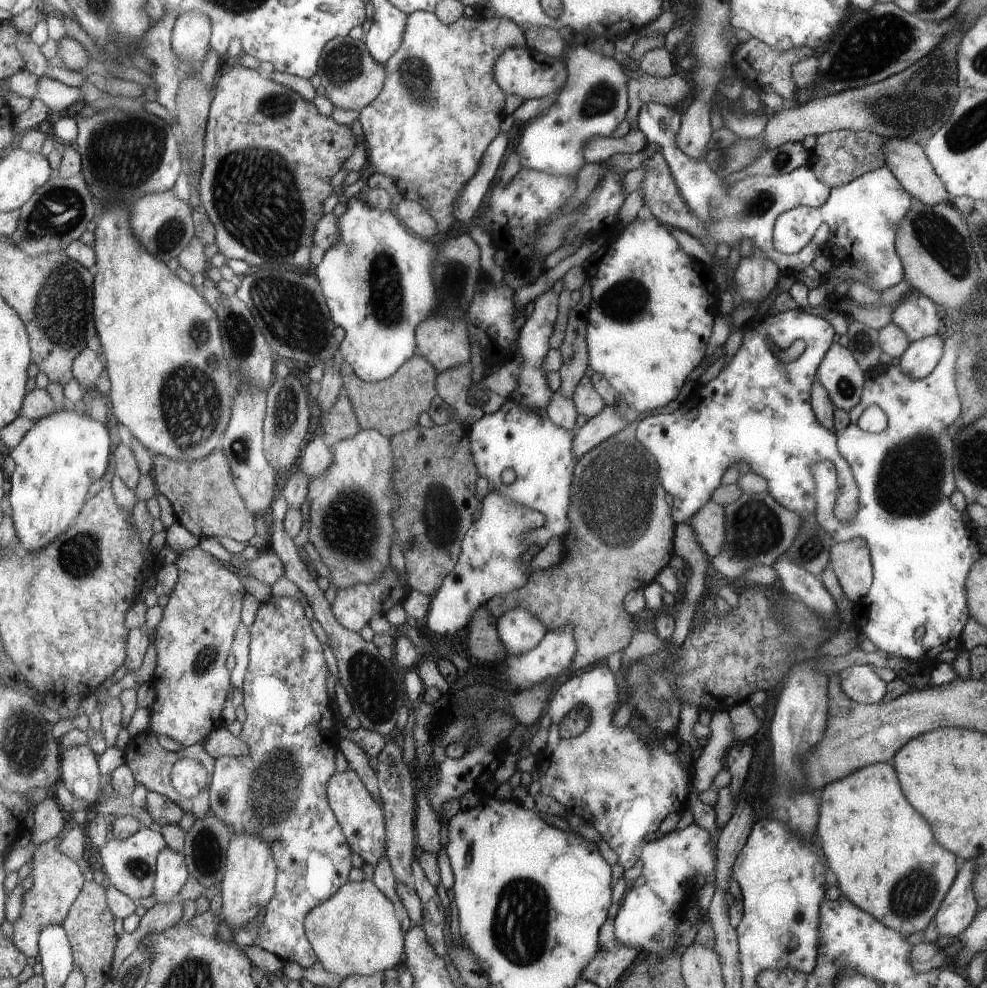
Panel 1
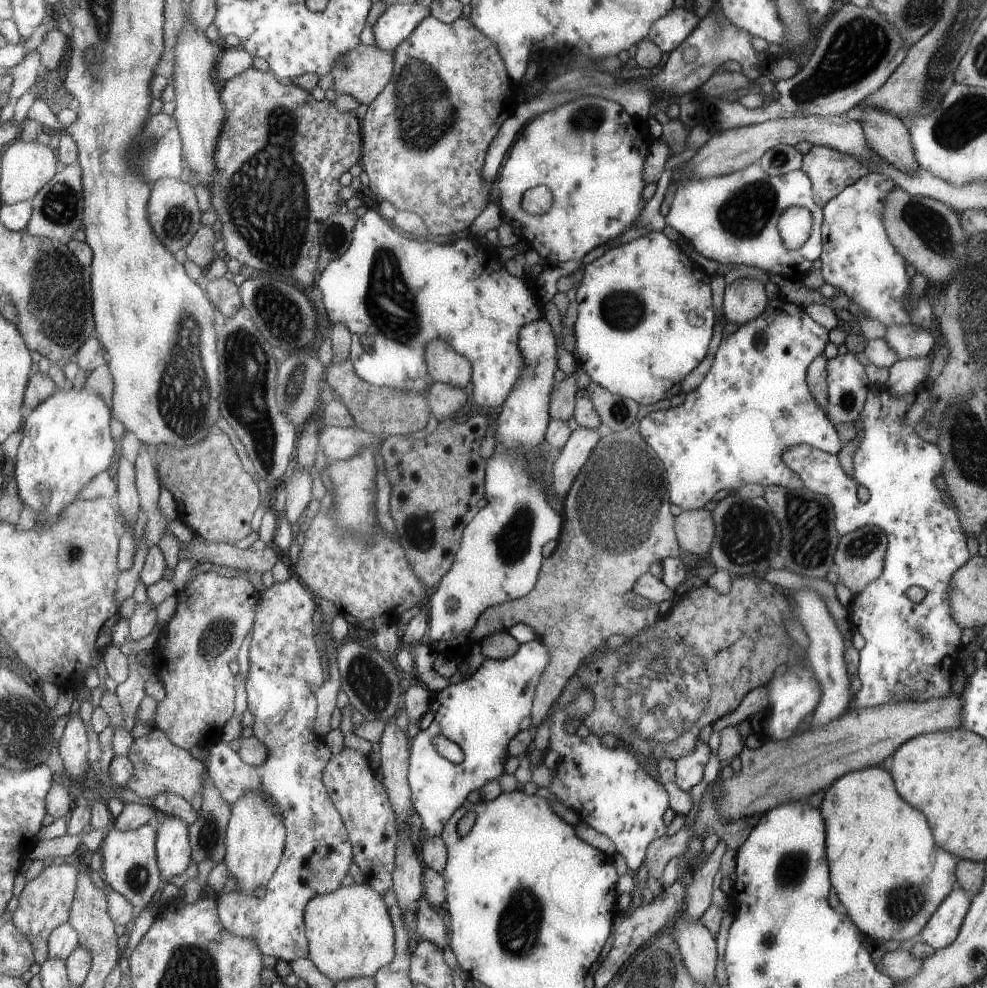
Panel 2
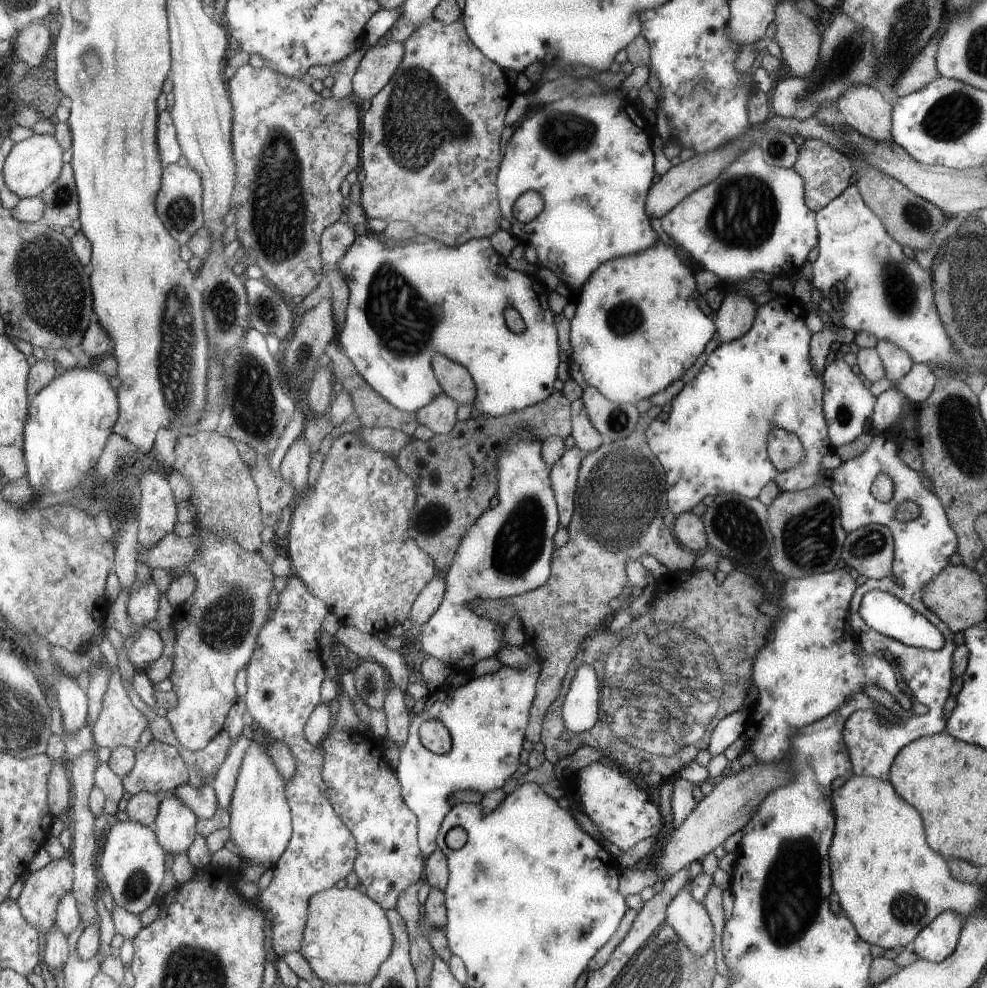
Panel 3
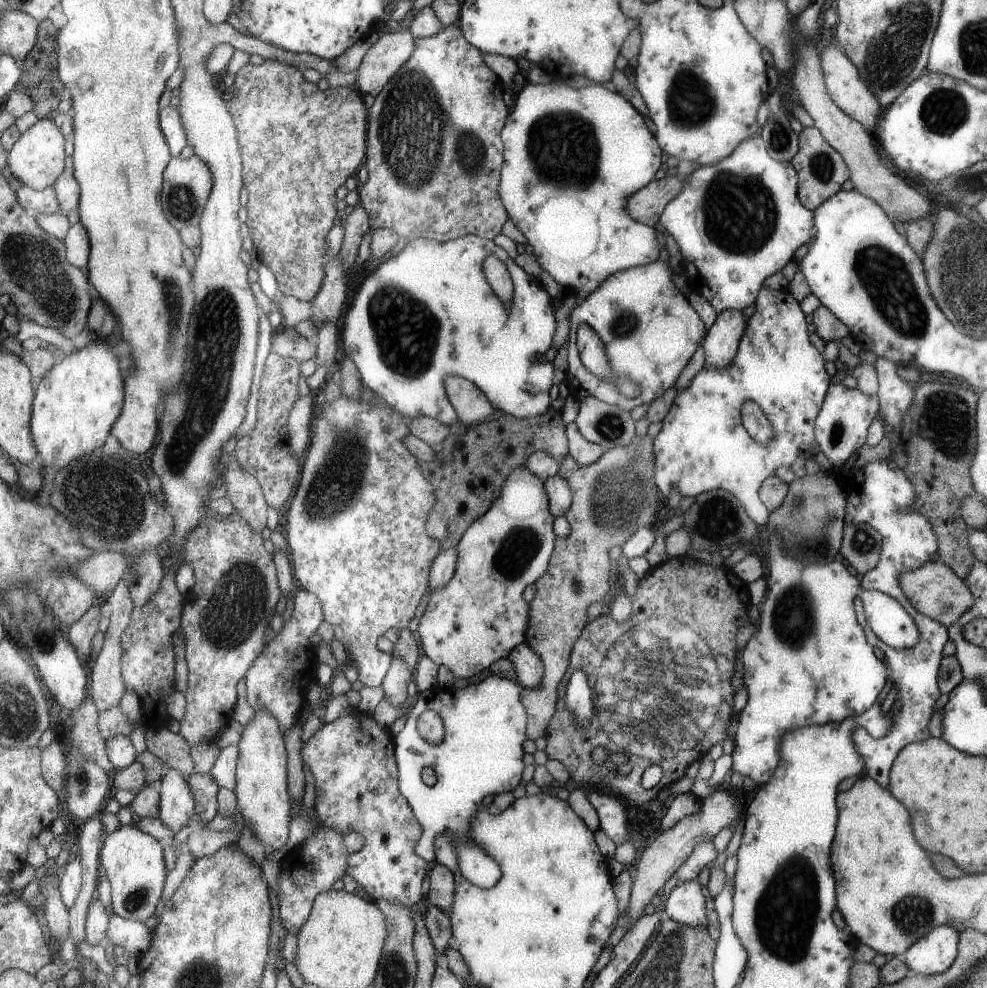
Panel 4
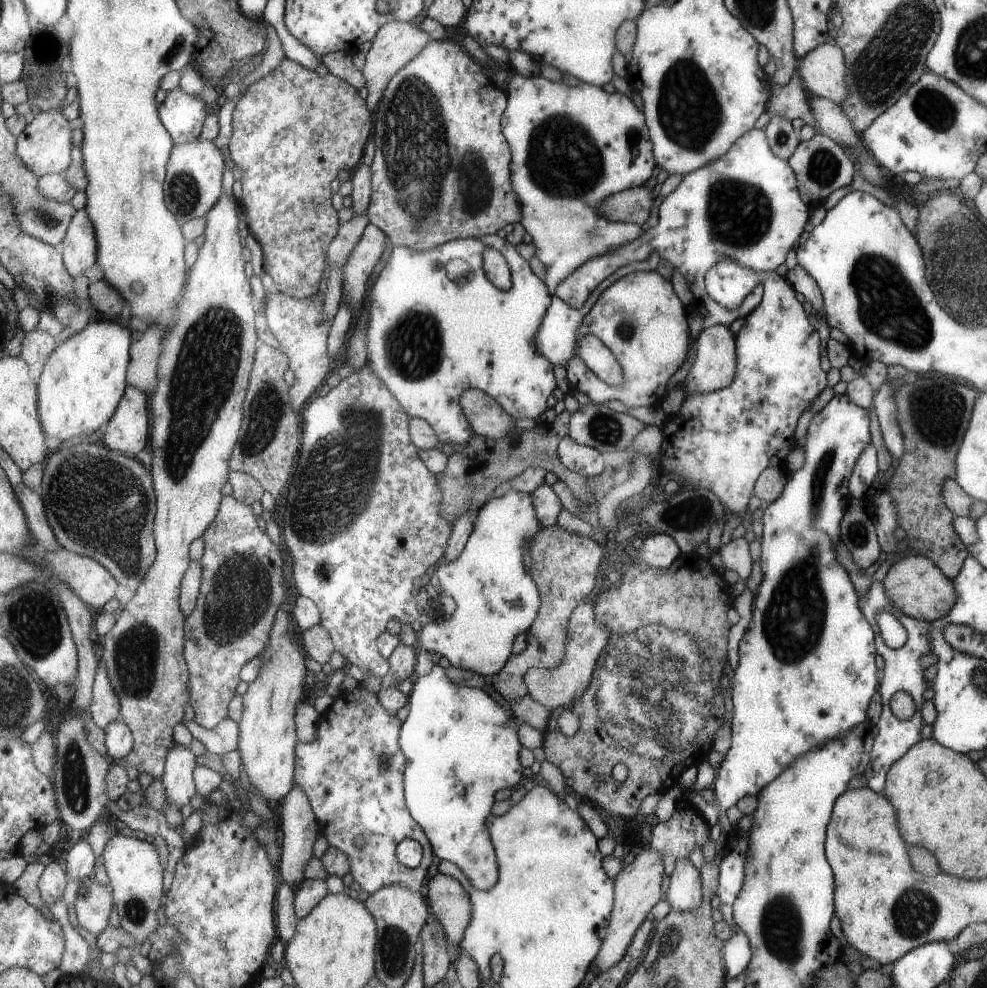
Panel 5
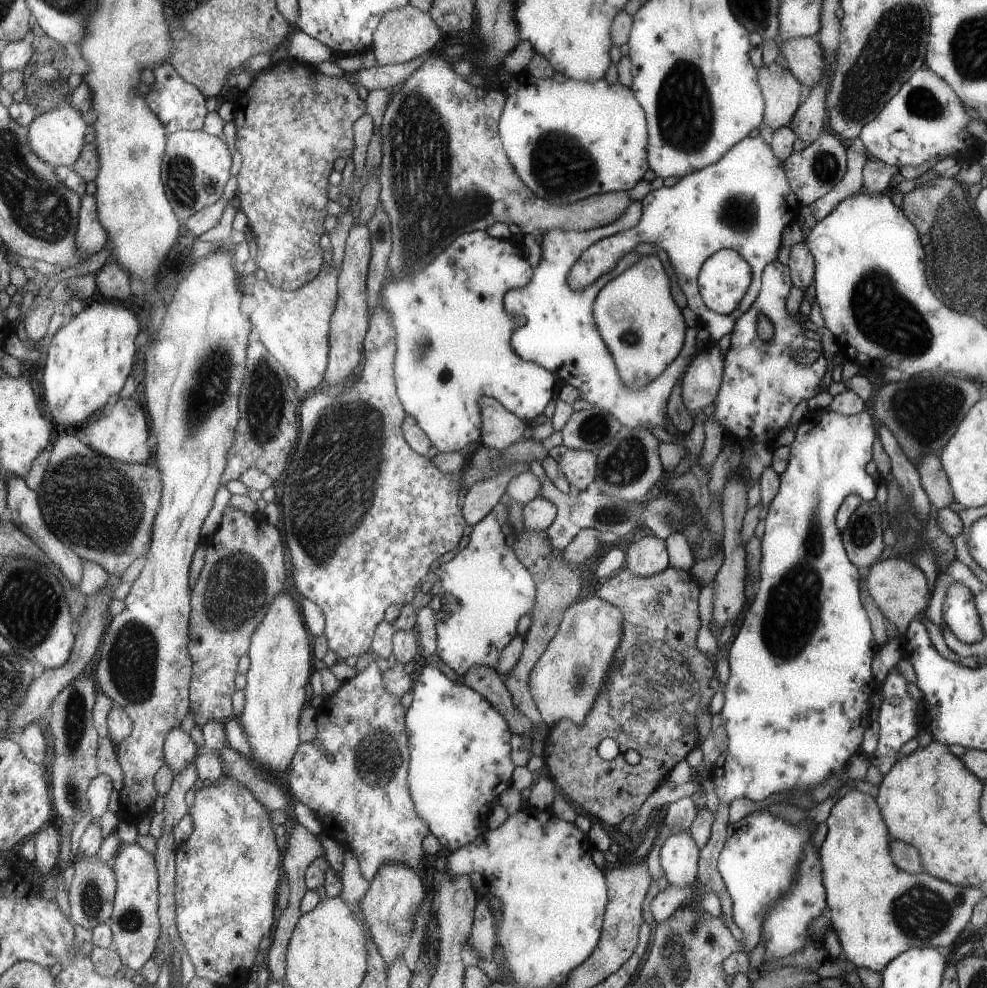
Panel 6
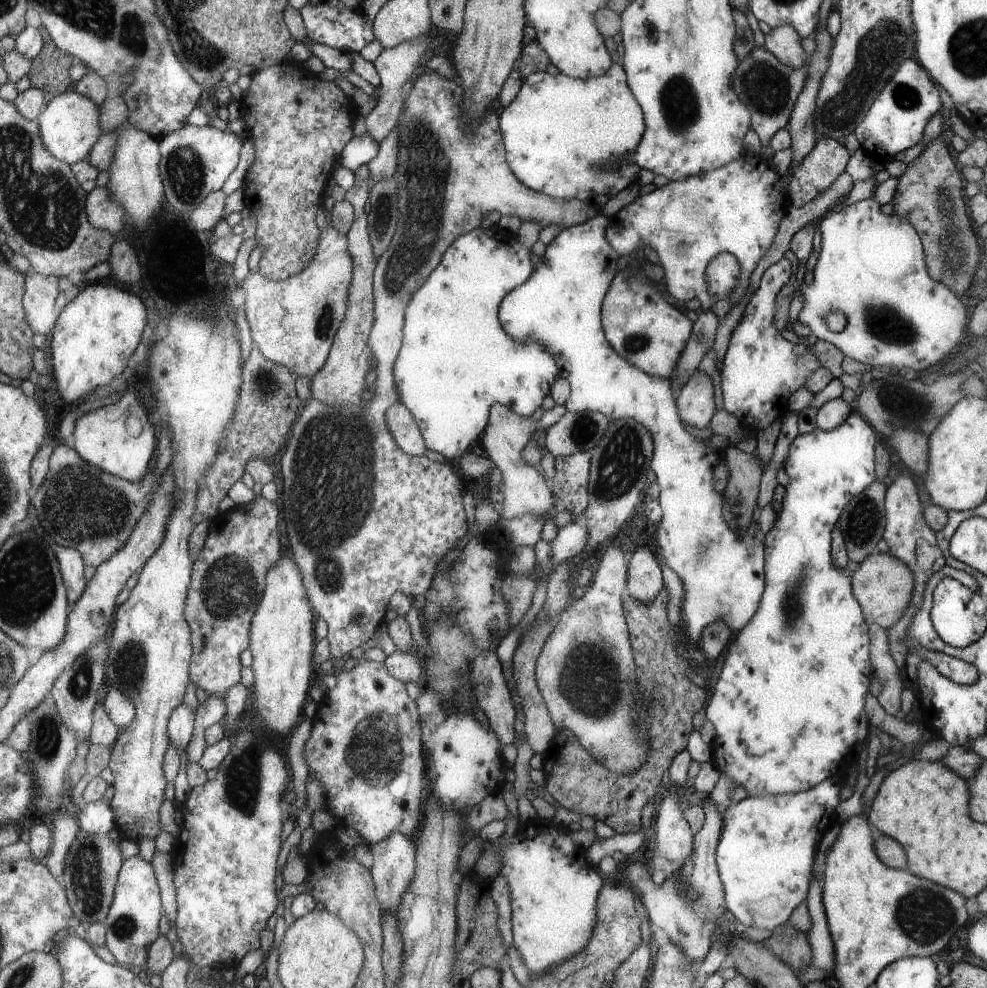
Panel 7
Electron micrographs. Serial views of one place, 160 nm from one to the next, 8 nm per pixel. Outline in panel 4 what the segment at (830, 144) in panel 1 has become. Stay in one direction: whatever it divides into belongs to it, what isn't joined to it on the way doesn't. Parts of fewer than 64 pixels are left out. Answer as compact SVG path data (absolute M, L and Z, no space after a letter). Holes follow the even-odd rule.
M802 127L798 132L798 149L790 158L791 166L797 171L799 179L798 197L807 210L816 208L832 194L840 190L841 184L850 177L841 155L823 138L817 128Z

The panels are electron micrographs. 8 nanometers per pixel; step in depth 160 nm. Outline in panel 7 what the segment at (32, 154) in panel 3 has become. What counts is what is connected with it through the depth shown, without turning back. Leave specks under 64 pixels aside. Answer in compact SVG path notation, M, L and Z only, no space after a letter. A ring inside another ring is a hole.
M77 91L60 94L48 105L44 105L37 120L39 121L43 142L58 159L71 165L87 161L89 153L104 134L101 128L99 104Z

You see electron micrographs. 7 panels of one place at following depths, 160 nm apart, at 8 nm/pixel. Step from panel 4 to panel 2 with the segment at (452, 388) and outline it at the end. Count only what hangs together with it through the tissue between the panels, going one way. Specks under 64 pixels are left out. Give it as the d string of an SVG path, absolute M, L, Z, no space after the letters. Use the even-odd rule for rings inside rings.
M430 340L425 346L424 362L430 381L439 381L461 388L469 382L470 374L473 372L470 359L457 354L444 340Z

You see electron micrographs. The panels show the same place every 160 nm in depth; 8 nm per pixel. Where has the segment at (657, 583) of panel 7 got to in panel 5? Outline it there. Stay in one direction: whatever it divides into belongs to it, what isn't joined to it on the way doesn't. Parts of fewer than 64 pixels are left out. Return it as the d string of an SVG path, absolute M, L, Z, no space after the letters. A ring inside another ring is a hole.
M659 532L645 537L638 551L637 560L645 560L649 567L658 569L667 568L681 553L671 535Z

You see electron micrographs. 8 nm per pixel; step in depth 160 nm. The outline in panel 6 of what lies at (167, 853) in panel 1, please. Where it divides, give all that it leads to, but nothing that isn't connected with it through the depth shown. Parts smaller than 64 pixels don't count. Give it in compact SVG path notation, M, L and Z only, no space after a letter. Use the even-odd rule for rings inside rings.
M175 727L175 730L170 730L166 734L162 751L165 764L170 767L175 776L194 762L197 747L189 734L179 730L179 727Z

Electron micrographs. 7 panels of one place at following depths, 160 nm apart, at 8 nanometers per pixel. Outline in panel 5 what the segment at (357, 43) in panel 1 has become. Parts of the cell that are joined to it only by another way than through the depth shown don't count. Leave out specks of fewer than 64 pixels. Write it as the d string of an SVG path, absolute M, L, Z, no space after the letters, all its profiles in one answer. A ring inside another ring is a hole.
M387 21L374 34L370 40L371 46L364 58L364 67L360 70L364 78L364 87L367 89L367 106L372 112L382 97L390 78L417 56L429 44L429 40L429 35L425 34L416 22L411 24L409 21Z

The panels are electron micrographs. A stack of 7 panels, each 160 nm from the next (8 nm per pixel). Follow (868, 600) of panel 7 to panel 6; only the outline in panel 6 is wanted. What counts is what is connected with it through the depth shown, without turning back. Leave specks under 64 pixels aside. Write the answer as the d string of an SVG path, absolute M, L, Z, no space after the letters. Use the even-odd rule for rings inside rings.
M890 556L883 561L873 563L865 577L865 586L874 598L877 608L887 620L887 624L892 625L901 636L908 628L911 621L919 614L923 613L926 606L930 604L931 588L926 582L926 575L913 562L907 558Z

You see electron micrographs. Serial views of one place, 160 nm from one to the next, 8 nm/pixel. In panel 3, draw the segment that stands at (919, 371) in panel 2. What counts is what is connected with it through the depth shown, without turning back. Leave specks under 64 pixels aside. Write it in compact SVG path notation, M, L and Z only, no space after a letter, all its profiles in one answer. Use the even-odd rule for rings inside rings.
M890 387L876 397L877 401L874 403L874 411L871 414L871 427L869 428L871 436L877 436L885 430L890 430L899 421L898 417L901 414L905 398L896 387Z

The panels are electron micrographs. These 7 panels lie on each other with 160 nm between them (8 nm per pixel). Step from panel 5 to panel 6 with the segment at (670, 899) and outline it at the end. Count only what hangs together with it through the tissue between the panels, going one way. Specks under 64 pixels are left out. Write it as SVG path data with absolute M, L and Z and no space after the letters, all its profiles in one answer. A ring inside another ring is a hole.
M688 831L670 833L659 848L658 857L669 885L686 887L695 882L699 848Z

